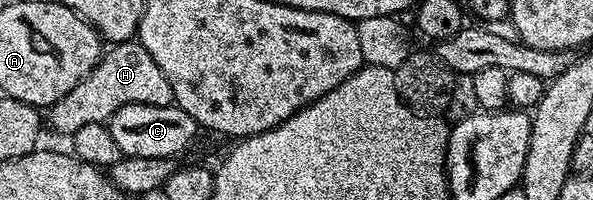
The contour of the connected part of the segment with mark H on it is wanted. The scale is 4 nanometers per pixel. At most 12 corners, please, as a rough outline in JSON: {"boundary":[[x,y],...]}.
{"boundary":[[139,41],[110,46],[47,123],[71,137],[123,105],[174,106]]}

